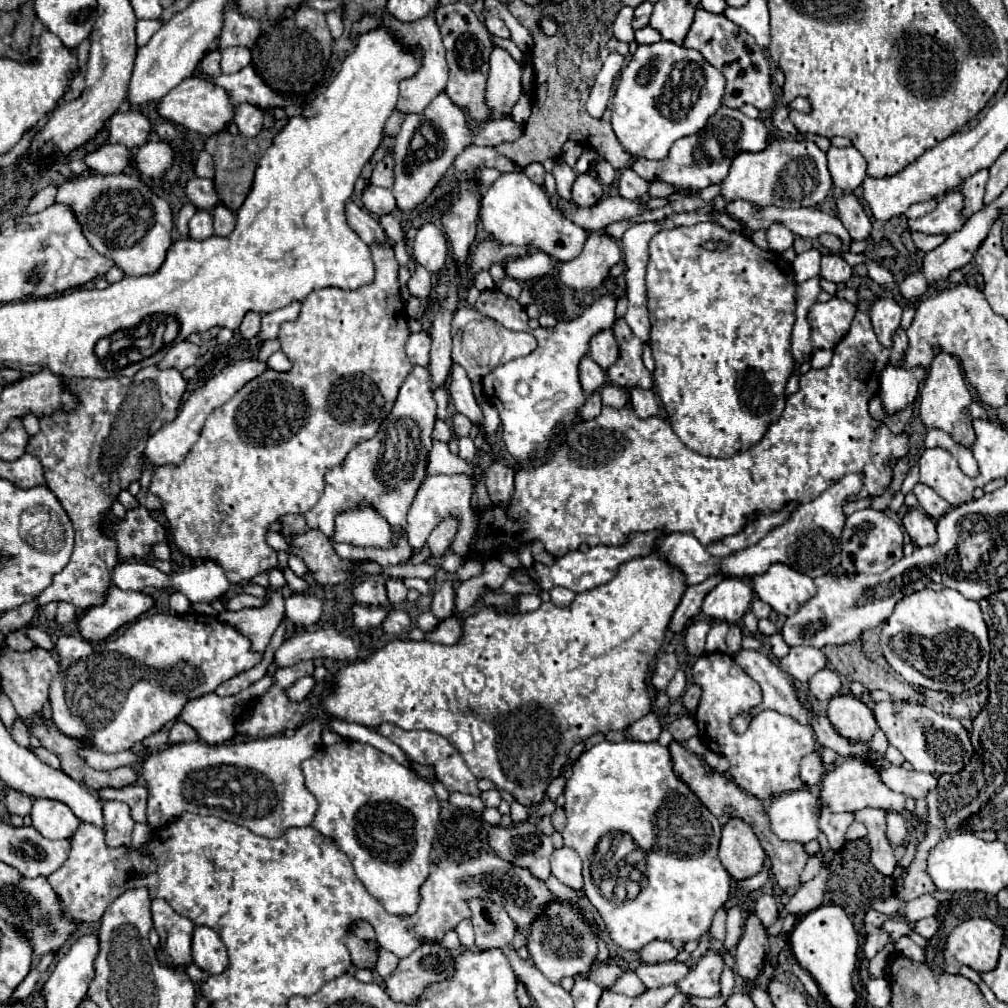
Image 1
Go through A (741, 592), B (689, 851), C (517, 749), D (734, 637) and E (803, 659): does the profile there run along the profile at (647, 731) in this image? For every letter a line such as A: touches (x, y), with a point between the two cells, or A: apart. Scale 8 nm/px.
A: apart
B: touches (642, 740)
C: touches (637, 719)
D: apart
E: apart

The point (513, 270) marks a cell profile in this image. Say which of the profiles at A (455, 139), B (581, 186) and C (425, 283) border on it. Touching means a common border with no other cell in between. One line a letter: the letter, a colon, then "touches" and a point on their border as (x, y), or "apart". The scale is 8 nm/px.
A: apart
B: apart
C: apart

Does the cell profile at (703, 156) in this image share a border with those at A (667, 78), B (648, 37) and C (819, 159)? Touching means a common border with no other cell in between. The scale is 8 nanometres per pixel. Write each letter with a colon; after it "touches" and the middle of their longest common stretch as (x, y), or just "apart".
A: touches (680, 138)
B: apart
C: touches (751, 151)

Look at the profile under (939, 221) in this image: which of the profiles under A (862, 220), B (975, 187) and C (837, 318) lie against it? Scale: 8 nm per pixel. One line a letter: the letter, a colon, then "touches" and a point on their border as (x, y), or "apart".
A: apart
B: touches (962, 206)
C: apart

